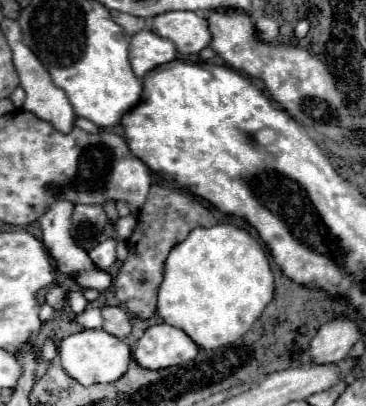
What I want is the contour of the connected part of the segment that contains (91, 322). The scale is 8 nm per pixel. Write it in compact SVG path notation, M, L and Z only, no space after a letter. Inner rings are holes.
M86 309L84 313L78 315L78 323L84 327L84 329L102 329L102 313L100 309Z

